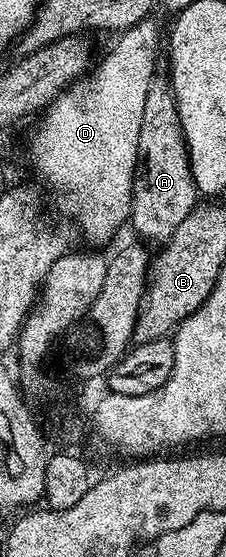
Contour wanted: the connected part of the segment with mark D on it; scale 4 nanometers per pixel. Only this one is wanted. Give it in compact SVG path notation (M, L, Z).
M146 18L134 28L125 29L116 40L117 45L102 58L97 69L94 67L88 75L78 79L71 90L63 91L48 104L41 125L29 140L29 160L34 170L55 191L65 192L66 210L80 213L77 224L93 246L105 246L101 244L107 243L120 230L121 223L130 219L143 101L147 99L147 86L155 75L156 68L153 67L157 64L157 47L163 44L162 37L161 40L157 37L157 24L153 18Z

